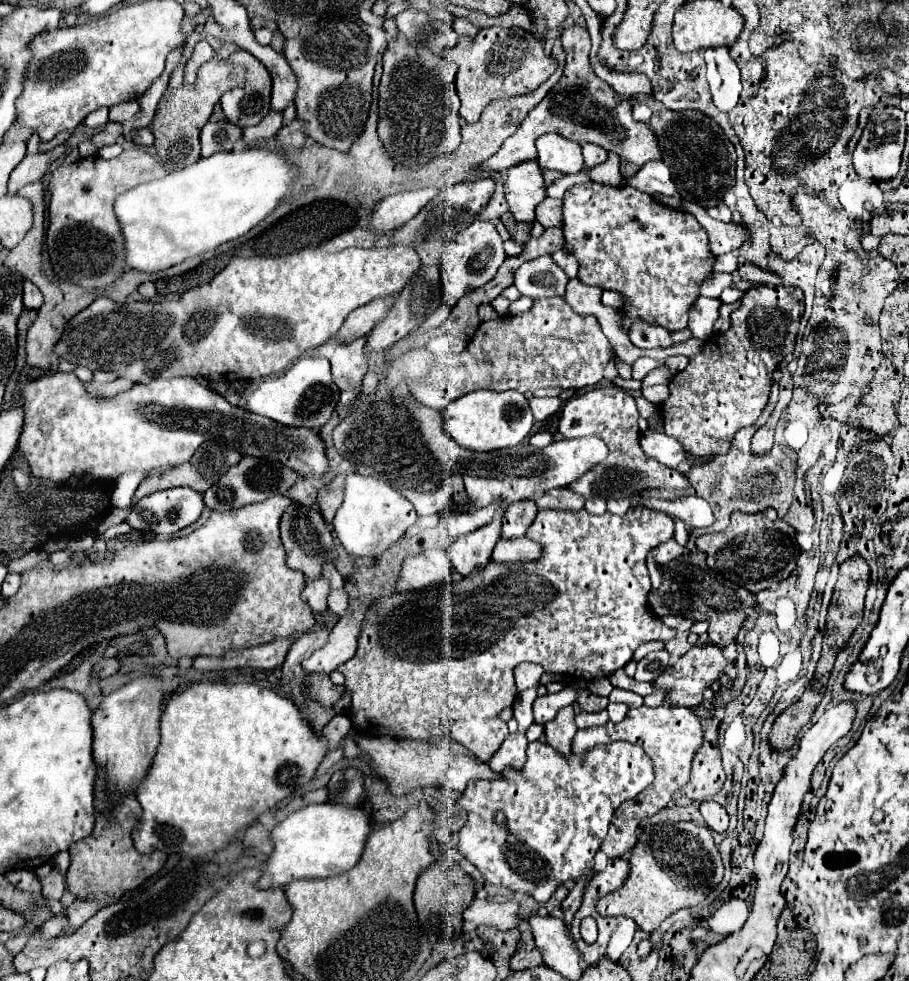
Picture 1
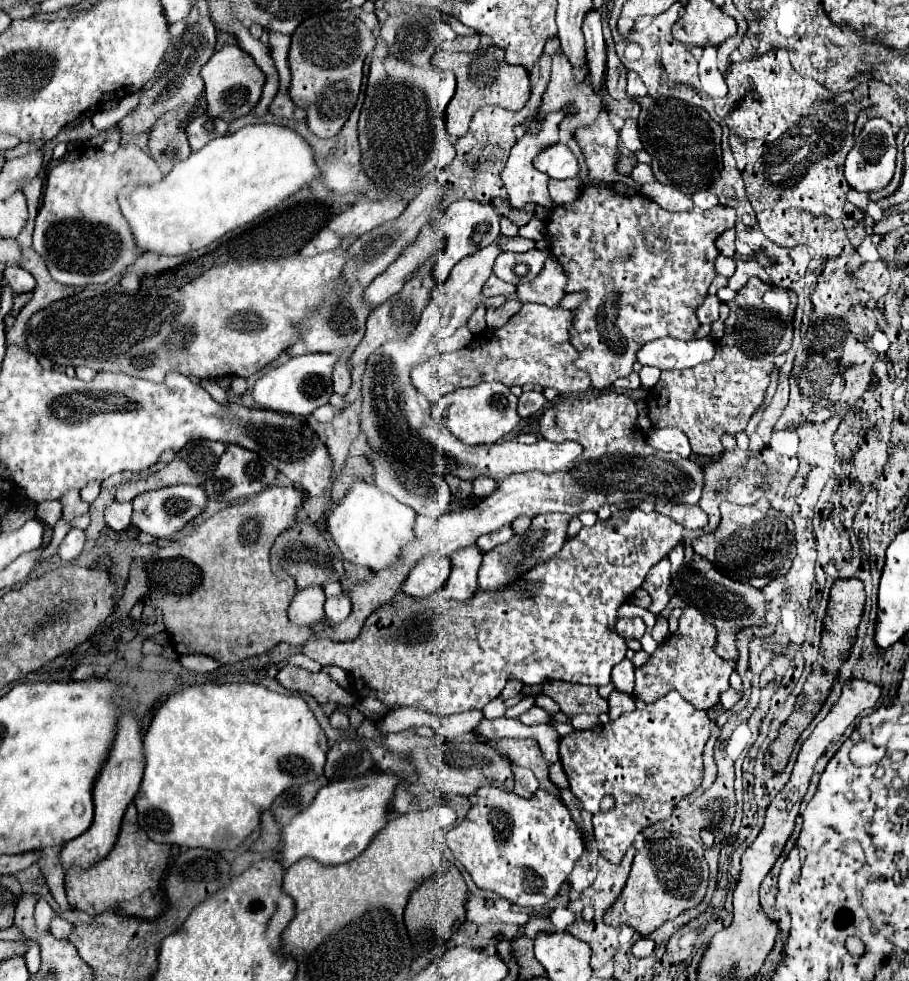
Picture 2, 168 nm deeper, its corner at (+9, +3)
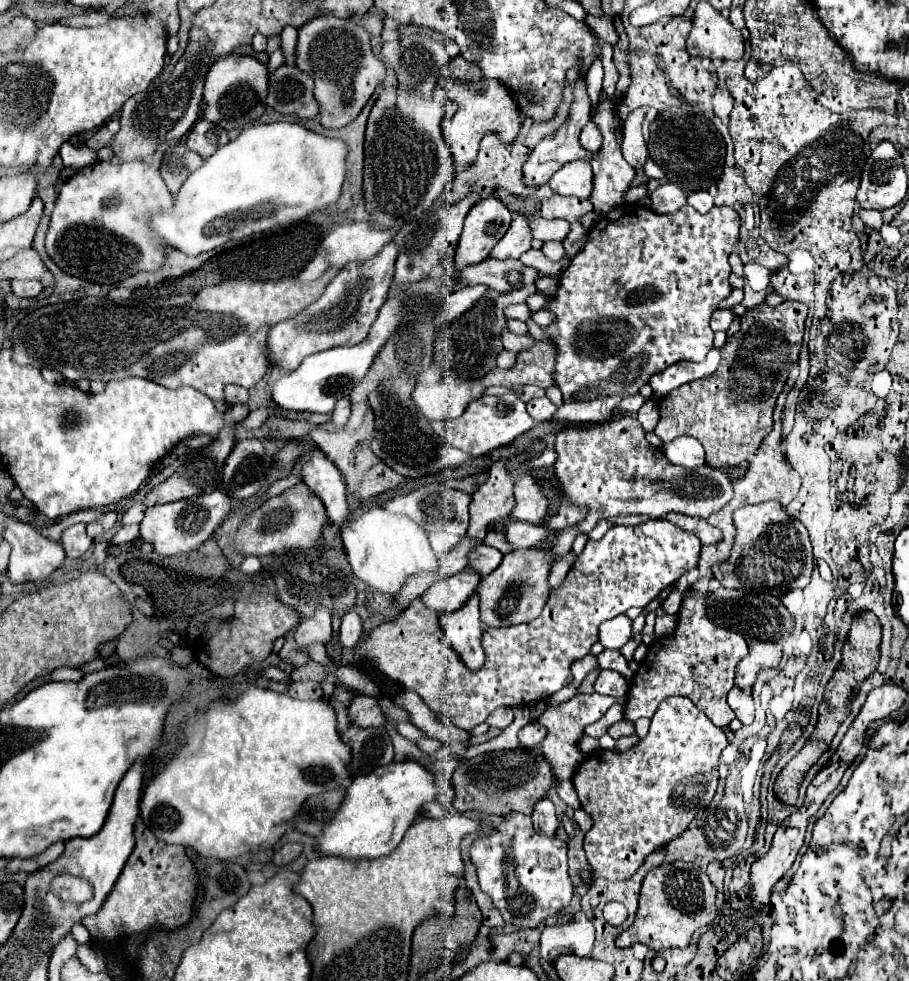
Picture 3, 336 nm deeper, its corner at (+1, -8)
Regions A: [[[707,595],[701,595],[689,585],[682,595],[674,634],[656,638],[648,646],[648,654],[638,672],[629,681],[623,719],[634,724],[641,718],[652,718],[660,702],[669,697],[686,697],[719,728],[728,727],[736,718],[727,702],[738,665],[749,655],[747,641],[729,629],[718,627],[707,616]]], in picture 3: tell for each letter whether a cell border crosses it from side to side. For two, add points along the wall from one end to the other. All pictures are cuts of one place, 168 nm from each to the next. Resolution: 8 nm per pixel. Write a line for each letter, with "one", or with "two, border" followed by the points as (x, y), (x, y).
A: one

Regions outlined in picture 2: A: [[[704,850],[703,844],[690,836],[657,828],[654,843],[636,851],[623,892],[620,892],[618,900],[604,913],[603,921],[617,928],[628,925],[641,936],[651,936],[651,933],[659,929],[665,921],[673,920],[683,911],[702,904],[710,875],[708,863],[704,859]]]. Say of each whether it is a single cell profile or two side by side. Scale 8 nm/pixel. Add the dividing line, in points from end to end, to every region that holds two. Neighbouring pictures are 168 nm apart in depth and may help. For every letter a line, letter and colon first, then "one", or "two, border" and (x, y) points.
A: one

